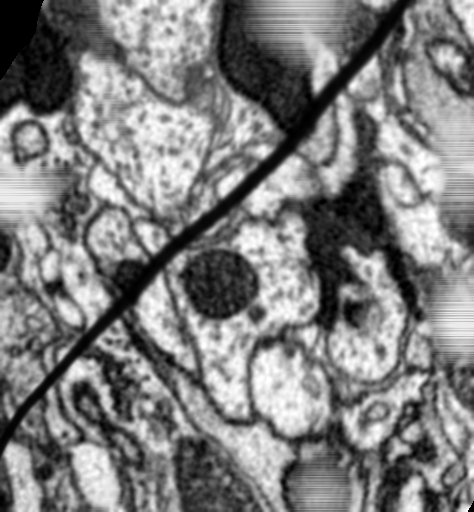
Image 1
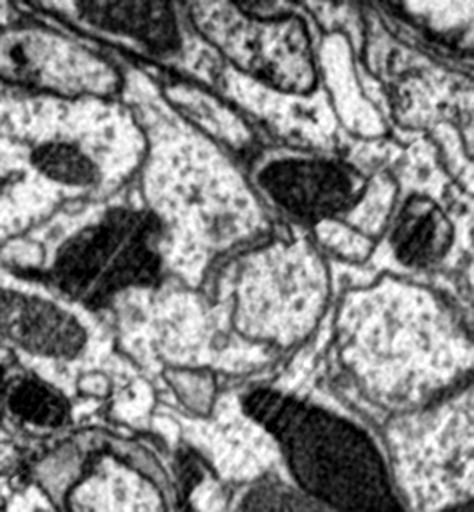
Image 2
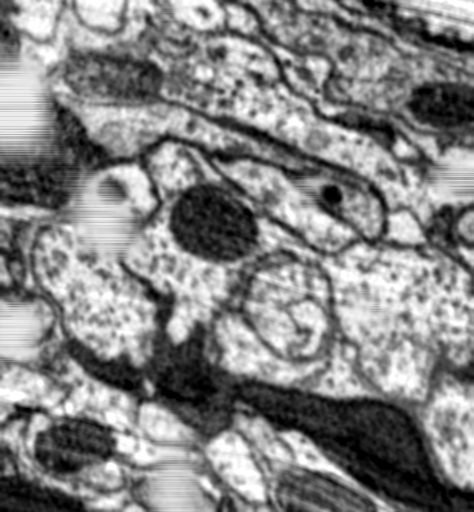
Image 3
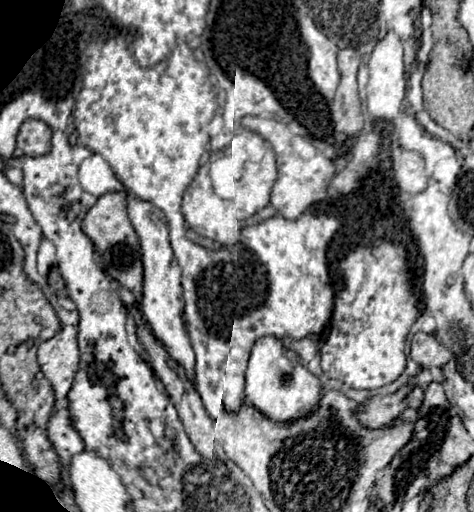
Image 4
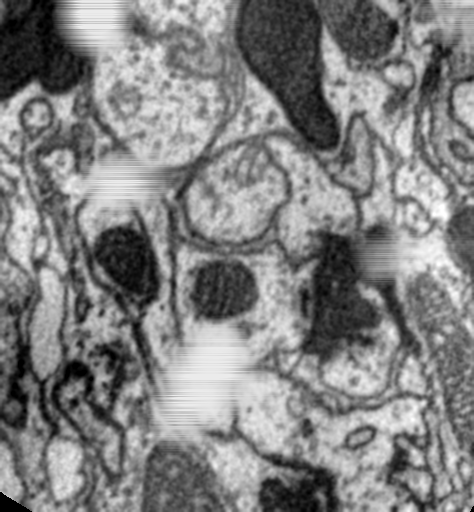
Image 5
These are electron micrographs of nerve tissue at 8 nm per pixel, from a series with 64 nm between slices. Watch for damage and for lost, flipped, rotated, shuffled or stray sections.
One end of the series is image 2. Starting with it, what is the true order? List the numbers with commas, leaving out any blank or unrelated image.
2, 5, 1, 4, 3

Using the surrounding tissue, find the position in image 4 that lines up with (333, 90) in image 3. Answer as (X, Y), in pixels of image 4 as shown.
(60, 329)

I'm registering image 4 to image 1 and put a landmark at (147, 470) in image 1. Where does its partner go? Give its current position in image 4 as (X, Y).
(148, 497)

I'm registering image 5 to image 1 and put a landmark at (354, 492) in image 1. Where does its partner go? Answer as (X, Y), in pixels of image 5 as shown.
(335, 505)

